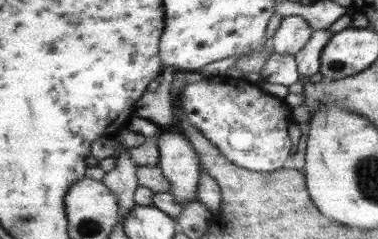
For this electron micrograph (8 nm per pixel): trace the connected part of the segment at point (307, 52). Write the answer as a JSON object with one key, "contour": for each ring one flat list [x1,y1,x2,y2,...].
{"contour":[[317,29,312,32,311,39,304,44,304,48,293,55,296,62,296,69,298,69,300,81,296,84,289,85,289,94,301,93,304,95,304,84,309,81,311,75,318,71,320,65,320,51,326,45,326,41,330,39,330,32,326,29]]}

